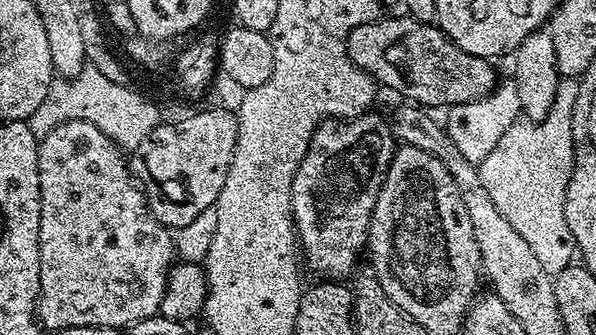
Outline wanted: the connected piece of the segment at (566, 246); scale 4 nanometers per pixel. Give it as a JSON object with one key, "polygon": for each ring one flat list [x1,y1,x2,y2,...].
{"polygon":[[561,79,550,114,544,120,516,120,498,141,498,146,478,165,482,184,498,213,526,238,543,269,553,278,573,263,578,252,574,234,570,234,570,226,566,226,564,203,572,177,572,119,579,89,575,79]]}

